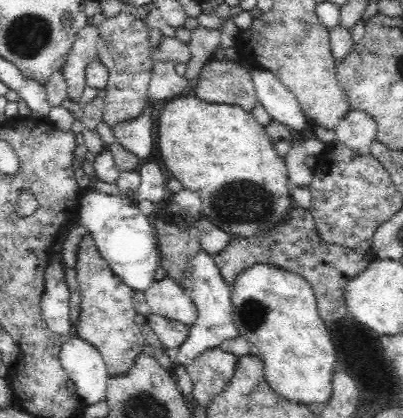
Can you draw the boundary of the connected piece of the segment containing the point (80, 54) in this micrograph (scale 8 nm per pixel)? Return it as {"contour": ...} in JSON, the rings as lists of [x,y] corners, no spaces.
{"contour":[[[86,23],[86,27],[82,27],[76,34],[72,48],[61,67],[68,86],[67,97],[75,102],[80,99],[83,89],[87,86],[85,69],[88,63],[97,57],[98,36],[98,27]]]}

